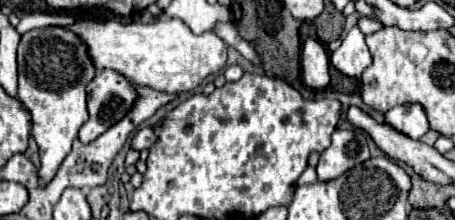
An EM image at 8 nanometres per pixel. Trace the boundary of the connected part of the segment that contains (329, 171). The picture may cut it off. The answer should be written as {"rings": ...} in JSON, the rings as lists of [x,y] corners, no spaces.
{"rings":[[[337,128],[331,136],[331,146],[321,152],[317,174],[321,182],[335,180],[349,168],[365,162],[369,158],[367,136],[353,130]]]}

